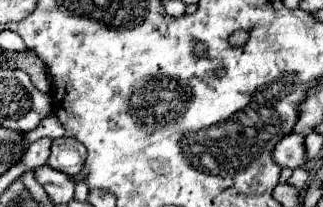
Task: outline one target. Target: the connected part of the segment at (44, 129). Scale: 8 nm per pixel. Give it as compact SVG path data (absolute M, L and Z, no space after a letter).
M54 114L44 116L36 130L26 132L26 140L28 140L26 146L30 146L30 142L36 142L38 138L44 138L44 136L50 136L50 138L60 138L60 136L64 136L64 126L62 126L62 122L60 122Z

